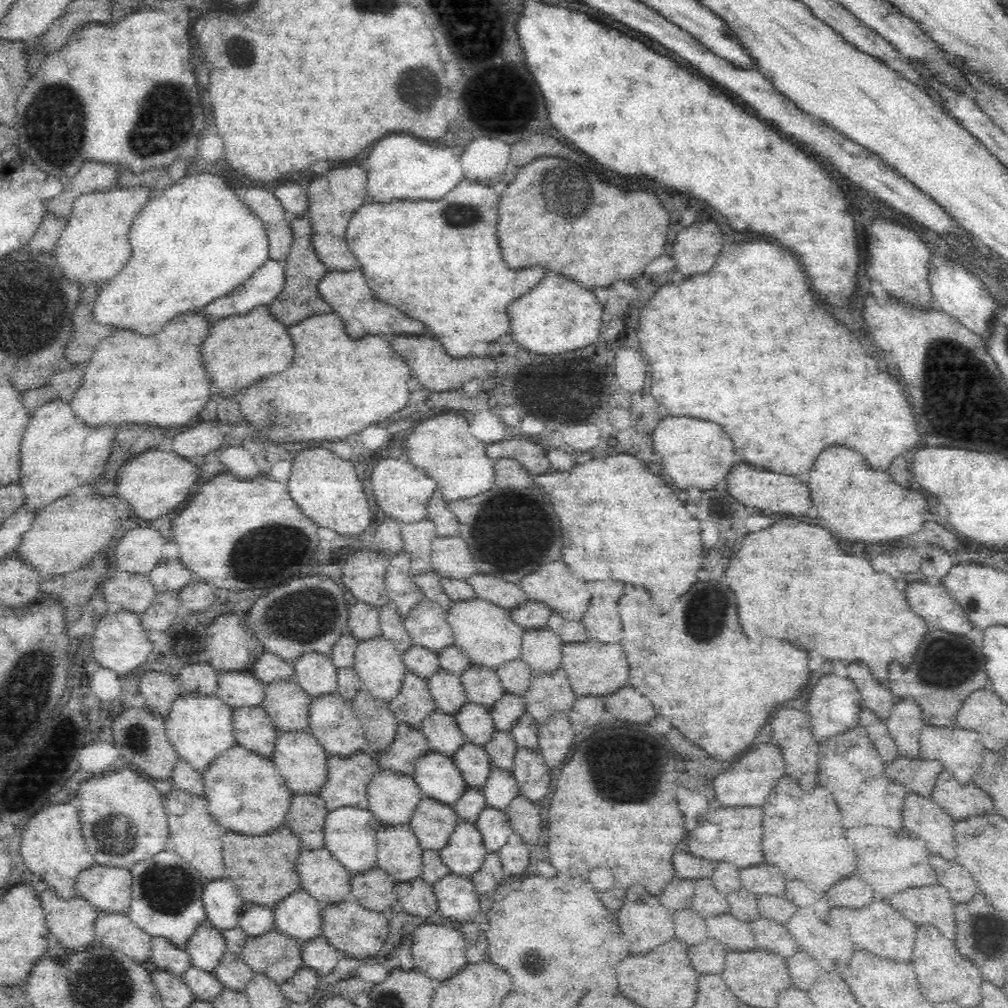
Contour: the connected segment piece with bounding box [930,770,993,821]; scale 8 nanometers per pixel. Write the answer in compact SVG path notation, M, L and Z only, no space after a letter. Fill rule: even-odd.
M942 770L936 775L930 796L955 821L970 814L992 812L992 800L986 792L956 782L948 771Z

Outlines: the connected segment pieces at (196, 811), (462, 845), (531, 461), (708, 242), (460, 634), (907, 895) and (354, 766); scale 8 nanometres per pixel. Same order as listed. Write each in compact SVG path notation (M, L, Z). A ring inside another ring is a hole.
M172 788L165 794L164 810L168 824L168 848L172 848L184 862L188 862L198 874L216 880L224 876L224 864L222 864L222 846L220 838L226 832L220 824L212 820L212 816L206 810L206 800L203 796L192 794L182 789Z
M458 820L442 848L438 848L448 872L471 877L482 866L485 848L475 823Z
M516 433L504 440L486 444L484 452L487 458L492 461L498 458L515 459L530 475L540 475L550 470L545 451L530 442L527 438L522 438L523 434Z
M707 219L680 230L670 244L672 260L682 276L708 272L720 252L720 230Z
M474 597L451 603L447 609L447 621L453 632L454 644L468 655L470 663L495 669L506 660L519 657L524 628L510 618L507 609L489 600Z
M940 884L898 890L890 894L888 904L915 926L932 924L947 940L955 936L952 901Z
M357 751L346 758L334 755L326 756L326 780L320 786L316 794L322 797L322 802L326 810L334 810L338 807L367 808L367 786L370 779L377 773L376 766L367 751Z

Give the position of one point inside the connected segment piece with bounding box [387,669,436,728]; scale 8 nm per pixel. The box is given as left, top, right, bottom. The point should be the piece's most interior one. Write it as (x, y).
(413, 703)

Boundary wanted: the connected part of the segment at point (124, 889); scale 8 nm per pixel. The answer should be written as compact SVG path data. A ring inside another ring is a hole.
M92 865L77 874L73 894L82 897L98 912L121 915L130 904L130 884L127 869Z

